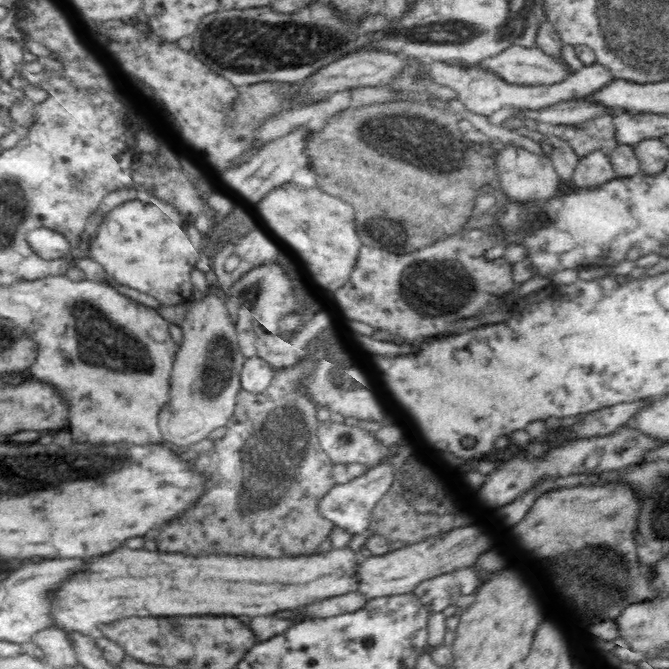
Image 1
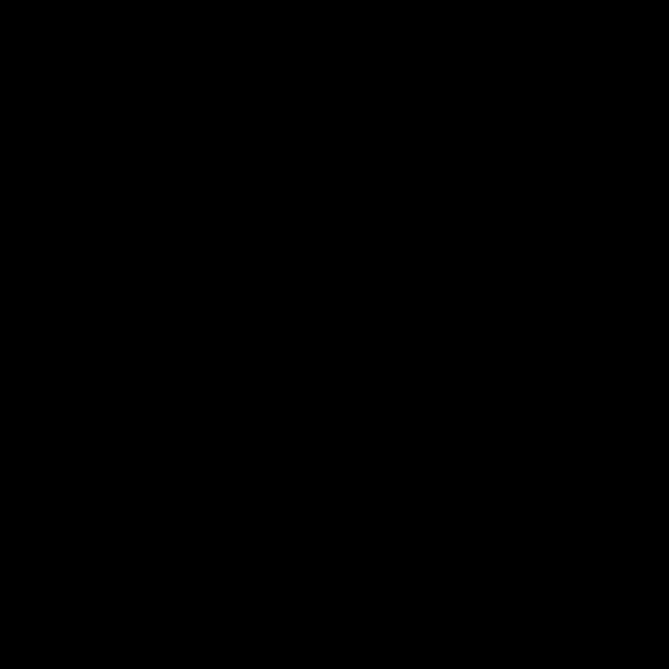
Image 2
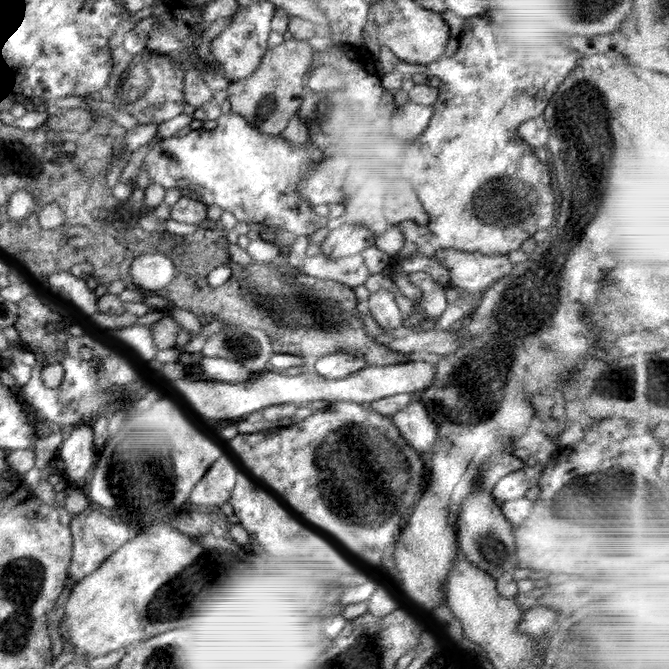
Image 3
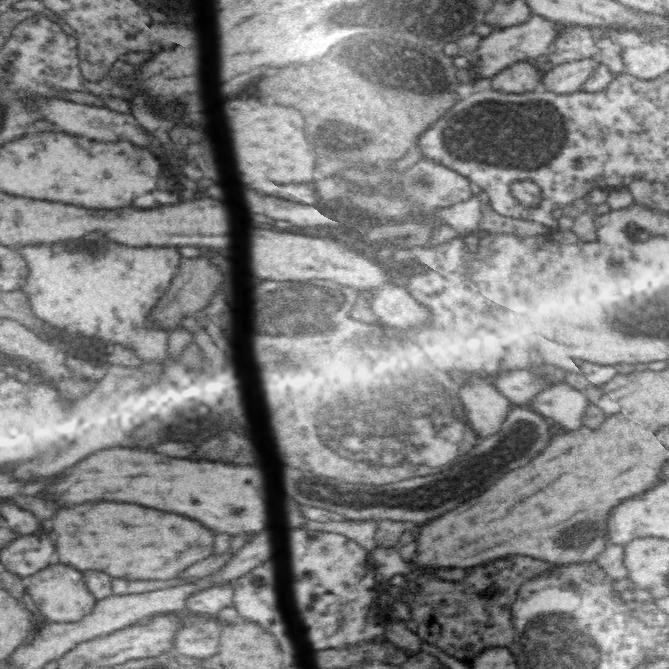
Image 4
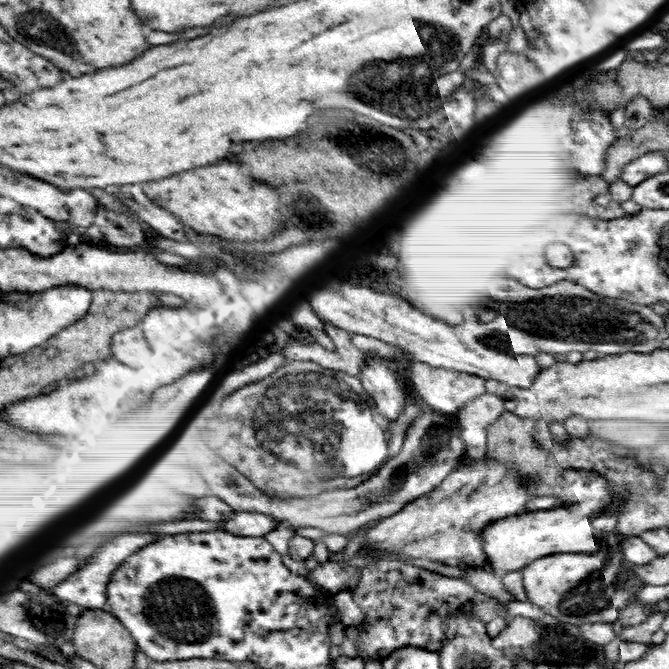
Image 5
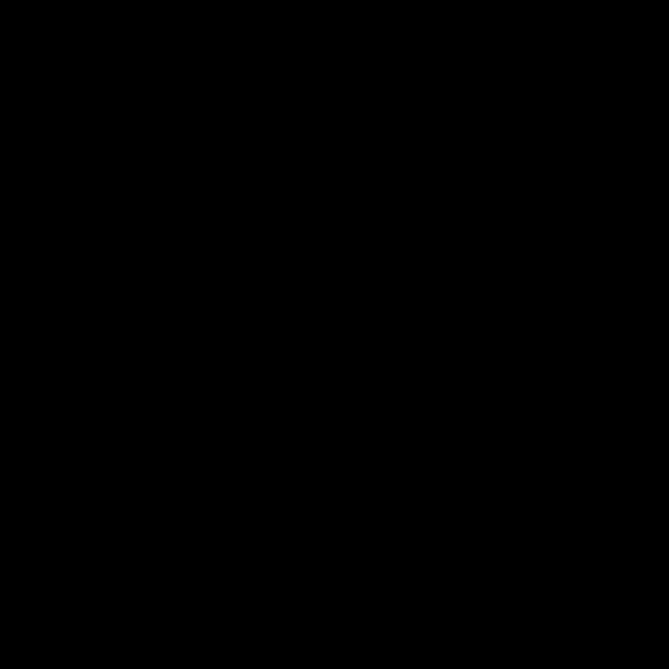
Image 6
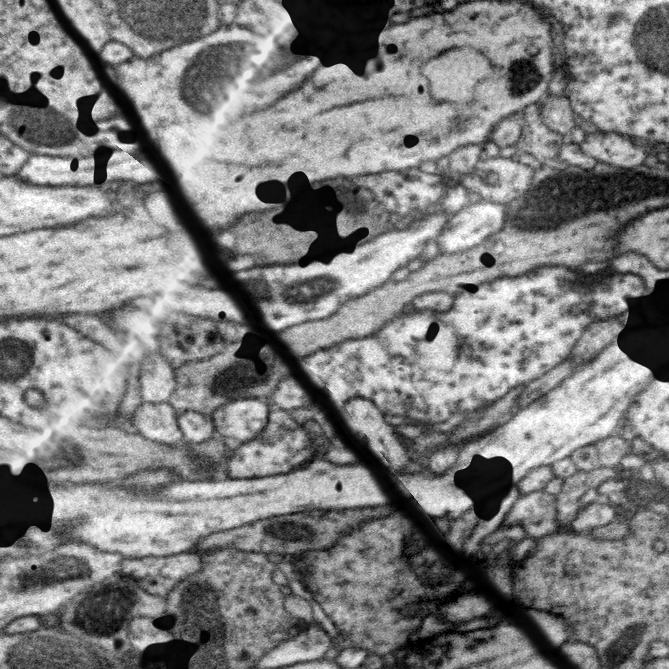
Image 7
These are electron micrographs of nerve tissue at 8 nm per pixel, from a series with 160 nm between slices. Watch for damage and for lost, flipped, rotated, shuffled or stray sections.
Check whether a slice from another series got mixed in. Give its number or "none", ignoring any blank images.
3

